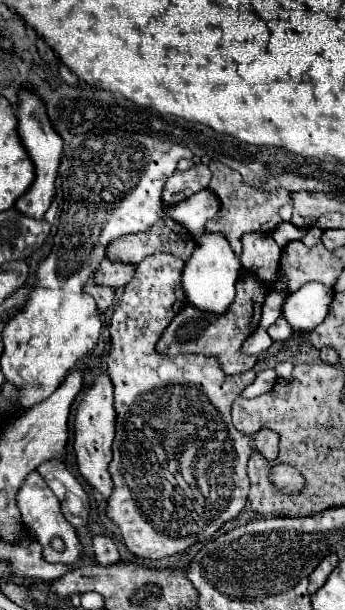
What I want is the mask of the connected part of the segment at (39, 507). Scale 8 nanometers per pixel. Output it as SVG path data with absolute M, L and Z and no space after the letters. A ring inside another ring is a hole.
M32 471L32 473L26 477L26 481L24 481L24 485L22 485L20 493L18 493L18 507L20 507L20 511L22 511L22 519L24 519L24 523L26 523L26 529L28 529L28 531L38 539L38 543L42 545L42 557L44 557L48 563L60 563L60 561L64 561L66 565L76 565L76 561L78 561L80 555L82 555L82 545L80 545L78 537L76 537L76 533L74 533L74 527L70 527L70 523L66 523L66 517L64 517L62 511L60 511L58 499L56 499L54 493L46 487L46 481L40 477L38 471ZM54 537L60 537L60 539L64 541L66 549L64 549L62 553L58 553L56 549L52 549L50 543L52 543Z

